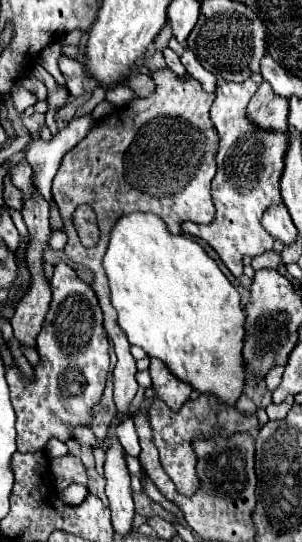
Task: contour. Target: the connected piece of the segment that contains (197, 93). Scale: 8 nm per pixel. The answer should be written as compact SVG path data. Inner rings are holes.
M169 68L151 70L151 80L155 82L155 90L147 98L133 98L121 110L115 110L113 114L99 120L89 130L89 134L63 156L63 162L53 178L53 188L51 188L53 200L59 206L61 214L67 212L65 216L71 216L71 212L77 208L77 204L89 204L97 214L97 222L99 222L99 230L101 230L101 238L99 238L97 246L83 248L83 244L77 238L75 228L71 224L67 224L65 226L67 244L65 244L63 252L67 254L69 260L85 264L87 268L91 268L95 272L95 280L91 286L99 298L99 306L105 314L105 330L107 330L107 336L111 338L115 354L117 354L117 364L113 370L113 384L115 384L113 392L115 392L115 404L117 404L119 414L129 412L129 404L131 404L133 396L137 394L137 380L135 380L137 368L135 368L135 358L129 352L129 340L117 324L117 312L111 306L109 282L105 280L105 270L101 264L107 244L109 244L111 228L121 218L121 214L129 214L129 212L157 214L167 224L167 230L171 234L181 234L181 222L185 222L185 220L191 220L197 224L207 224L215 218L215 206L211 200L211 180L217 170L215 168L215 154L219 148L219 136L217 136L217 130L213 128L213 122L209 118L213 94L207 94L201 88L201 84L197 84L197 80L193 80L191 76L177 76Z

